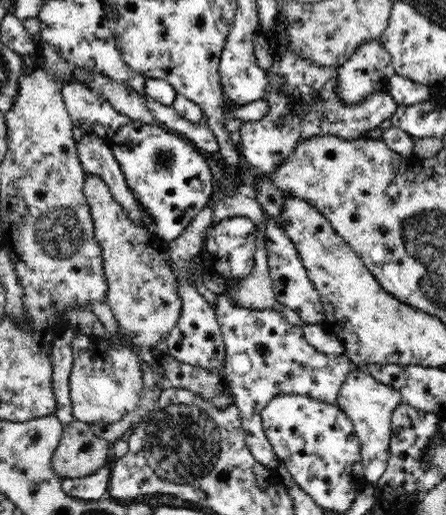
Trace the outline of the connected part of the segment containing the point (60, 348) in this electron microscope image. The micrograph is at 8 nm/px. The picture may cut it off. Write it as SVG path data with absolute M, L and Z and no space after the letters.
M73 329L61 331L51 343L51 359L53 359L53 395L57 395L57 405L53 417L65 429L73 423L73 407L71 407L71 389L69 389L69 373L73 367Z

